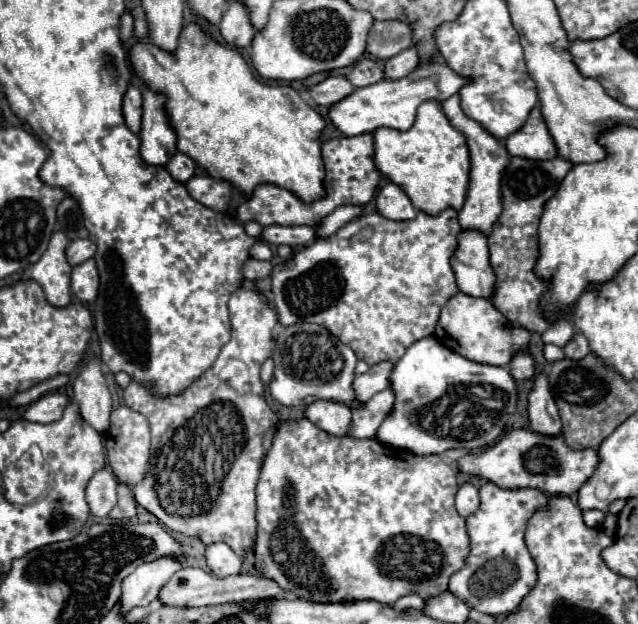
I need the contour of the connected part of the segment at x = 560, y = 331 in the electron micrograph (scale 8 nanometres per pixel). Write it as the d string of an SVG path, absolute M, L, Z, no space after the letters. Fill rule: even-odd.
M561 318L557 324L551 324L545 332L543 332L543 342L551 342L551 344L557 344L557 346L565 346L569 340L571 340L571 336L573 336L573 326L571 326L571 322L569 320L565 320L565 318Z

